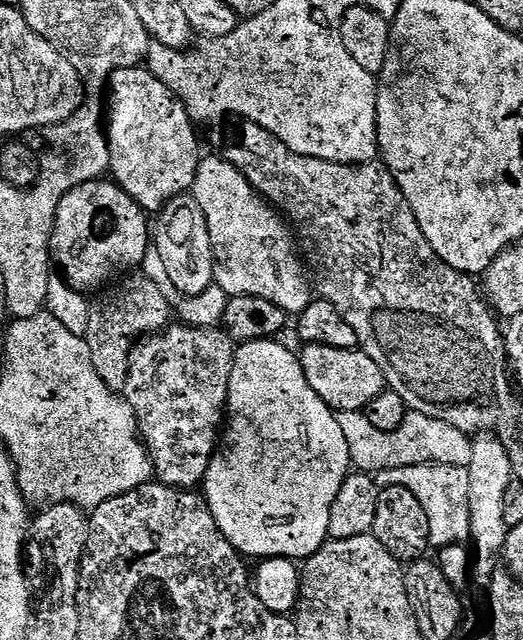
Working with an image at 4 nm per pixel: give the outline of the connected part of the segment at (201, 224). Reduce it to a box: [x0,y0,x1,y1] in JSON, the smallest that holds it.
[153,193,215,297]

